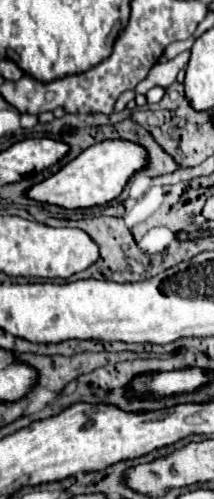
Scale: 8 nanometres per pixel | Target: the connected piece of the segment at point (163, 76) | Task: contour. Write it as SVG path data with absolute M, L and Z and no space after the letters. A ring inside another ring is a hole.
M184 50L180 52L176 58L172 58L170 62L164 64L156 64L150 72L148 78L144 78L144 82L140 82L140 86L136 86L136 94L146 94L150 88L160 86L160 88L168 88L172 82L176 82L176 74L188 64L190 52Z

